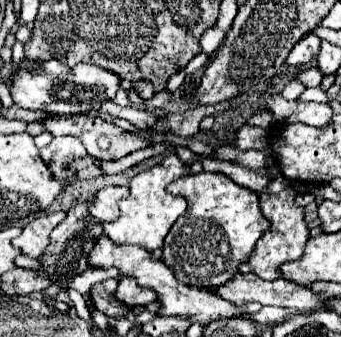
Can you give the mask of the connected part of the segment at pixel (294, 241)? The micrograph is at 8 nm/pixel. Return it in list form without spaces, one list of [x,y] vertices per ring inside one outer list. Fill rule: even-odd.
[[[263,190],[259,194],[259,198],[261,198],[263,214],[271,220],[271,228],[269,228],[269,232],[265,232],[259,238],[257,248],[255,248],[253,256],[249,258],[249,264],[251,264],[253,272],[259,278],[263,278],[263,280],[277,280],[277,278],[283,278],[283,274],[279,274],[281,264],[297,260],[297,258],[303,256],[305,244],[307,244],[309,239],[305,234],[309,234],[309,228],[307,228],[307,222],[303,218],[303,208],[299,208],[297,204],[293,204],[295,192],[283,190],[279,194],[269,194],[267,190]]]

